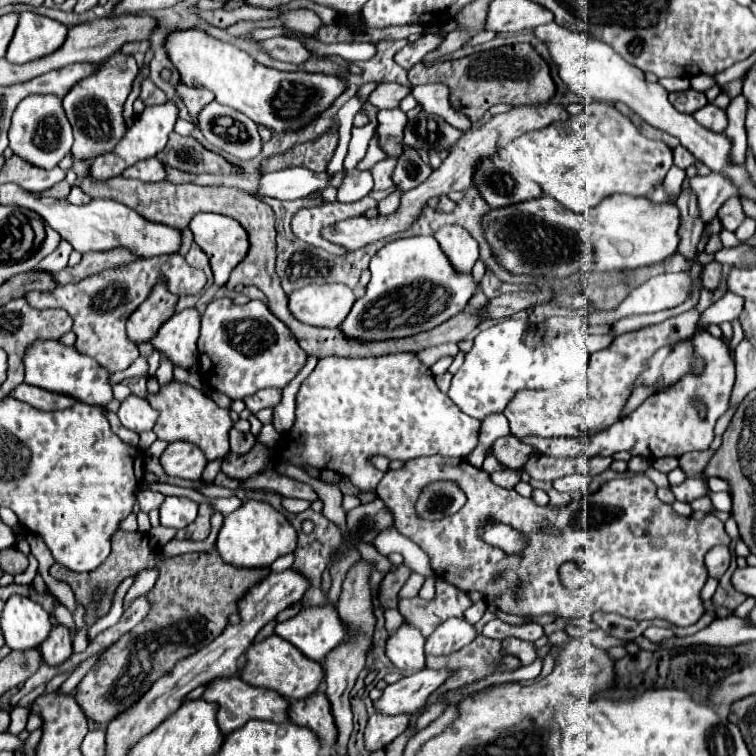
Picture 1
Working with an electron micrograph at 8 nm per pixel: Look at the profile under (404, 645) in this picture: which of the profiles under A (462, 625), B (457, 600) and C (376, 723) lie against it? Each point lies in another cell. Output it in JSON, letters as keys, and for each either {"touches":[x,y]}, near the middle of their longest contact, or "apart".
{"A":{"touches":[424,648]},"B":{"touches":[416,628]},"C":"apart"}

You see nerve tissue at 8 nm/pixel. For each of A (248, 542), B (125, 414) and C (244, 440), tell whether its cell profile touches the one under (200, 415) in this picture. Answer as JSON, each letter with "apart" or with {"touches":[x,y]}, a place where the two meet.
{"A":"apart","B":{"touches":[155,409]},"C":{"touches":[229,439]}}

